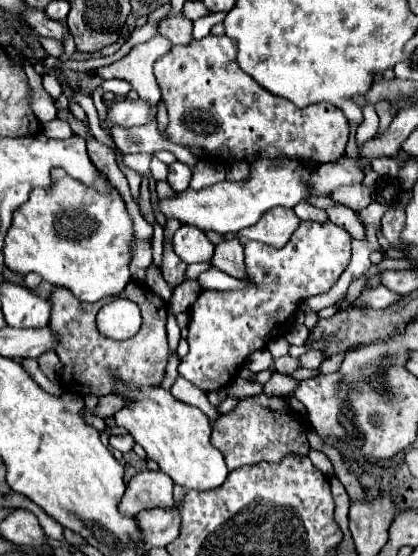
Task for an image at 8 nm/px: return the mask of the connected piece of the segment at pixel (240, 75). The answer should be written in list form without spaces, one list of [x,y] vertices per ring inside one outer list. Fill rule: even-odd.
[[[208,34],[188,46],[174,46],[154,64],[154,74],[168,108],[168,140],[200,150],[206,156],[230,156],[236,162],[260,158],[296,158],[308,164],[324,164],[346,152],[350,138],[342,110],[328,104],[296,108],[286,98],[260,88],[236,62],[236,42],[228,36]]]

